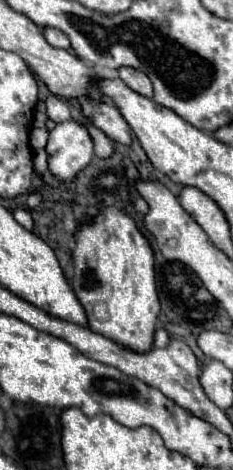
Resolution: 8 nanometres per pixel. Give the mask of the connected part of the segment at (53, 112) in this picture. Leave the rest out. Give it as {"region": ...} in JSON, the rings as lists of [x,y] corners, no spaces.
{"region":[[[50,95],[46,99],[46,109],[48,109],[48,117],[54,123],[62,123],[62,121],[68,121],[70,119],[70,111],[68,111],[66,103],[60,97],[56,97],[56,95]]]}

